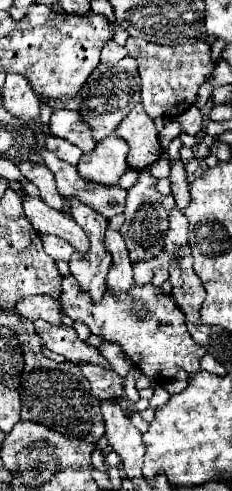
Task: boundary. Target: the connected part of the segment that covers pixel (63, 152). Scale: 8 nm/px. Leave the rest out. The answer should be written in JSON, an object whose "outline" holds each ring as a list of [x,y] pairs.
{"outline":[[[46,136],[46,148],[52,150],[60,160],[66,160],[68,164],[78,164],[80,156],[82,156],[82,150],[74,144],[68,144],[66,140],[62,138],[56,138],[56,136]]]}

